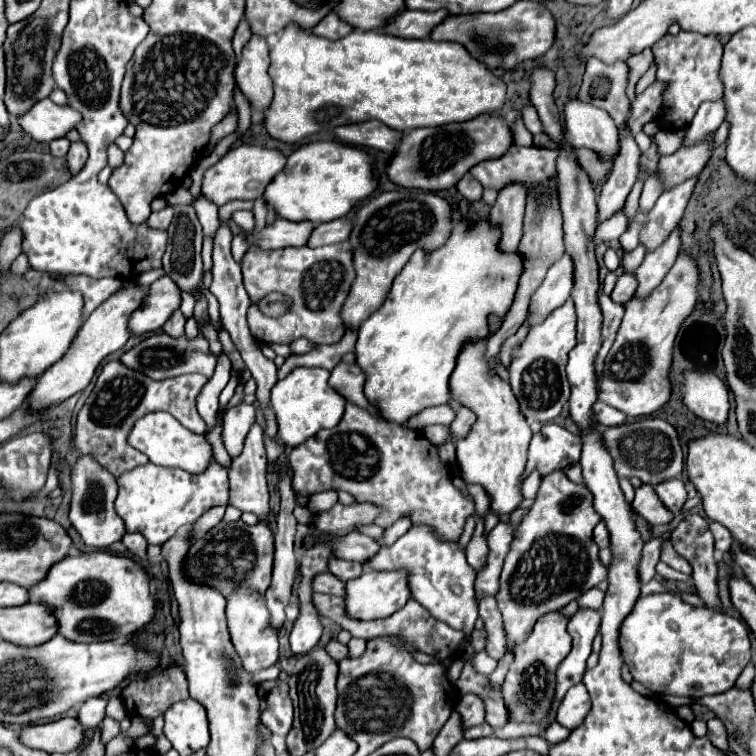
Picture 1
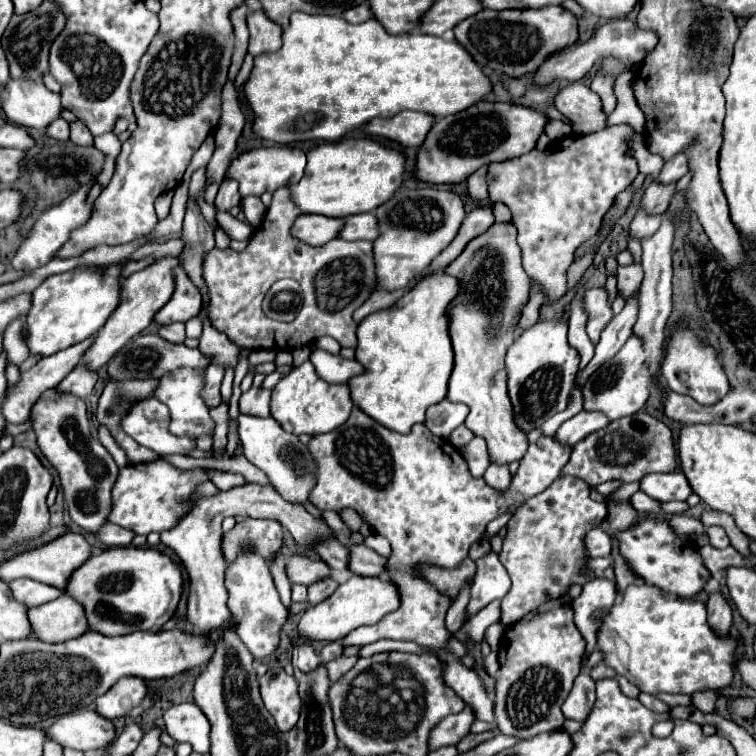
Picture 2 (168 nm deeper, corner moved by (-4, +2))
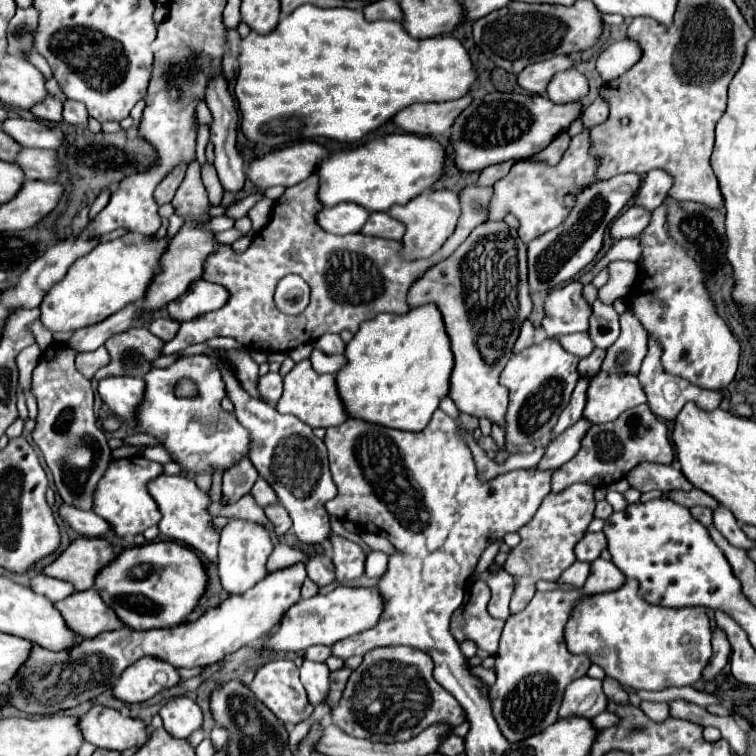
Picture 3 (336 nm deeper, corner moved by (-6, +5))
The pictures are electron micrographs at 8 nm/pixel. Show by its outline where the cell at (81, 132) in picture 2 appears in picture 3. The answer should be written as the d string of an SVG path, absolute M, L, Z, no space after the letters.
M66 99L66 101L64 101L62 117L64 117L64 121L68 121L68 123L72 123L72 125L86 125L86 121L88 121L88 111L86 111L86 107L84 107L80 101L70 101L70 99Z

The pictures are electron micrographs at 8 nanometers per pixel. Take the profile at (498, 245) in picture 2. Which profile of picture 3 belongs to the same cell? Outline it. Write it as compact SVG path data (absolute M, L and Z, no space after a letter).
M486 221L480 227L476 227L470 233L470 237L448 259L430 267L420 279L412 283L408 291L410 309L422 307L426 303L434 303L442 313L454 353L454 369L450 375L448 397L456 403L460 411L474 417L488 417L492 423L504 427L508 389L498 383L498 377L506 361L512 357L512 347L514 341L518 339L520 325L528 319L532 311L528 279L526 279L526 245L518 237L518 233L510 229L504 221Z

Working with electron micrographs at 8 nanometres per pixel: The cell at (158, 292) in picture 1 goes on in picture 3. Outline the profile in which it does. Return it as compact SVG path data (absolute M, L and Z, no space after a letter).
M200 279L200 281L194 281L182 297L178 297L170 305L166 305L166 309L172 319L182 323L182 321L190 321L198 315L216 311L222 305L226 305L226 301L228 301L228 293L222 285Z

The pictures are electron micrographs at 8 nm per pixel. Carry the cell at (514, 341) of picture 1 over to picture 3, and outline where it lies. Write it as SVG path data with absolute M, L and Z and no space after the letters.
M578 133L572 137L568 151L556 167L536 163L536 161L518 161L510 173L494 185L494 197L490 201L490 221L502 221L508 213L512 213L520 221L518 237L528 243L534 237L554 229L560 225L570 209L574 207L576 195L594 183L596 161L590 155L590 135Z

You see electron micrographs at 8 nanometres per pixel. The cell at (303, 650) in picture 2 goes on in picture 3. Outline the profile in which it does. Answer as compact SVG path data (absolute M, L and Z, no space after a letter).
M304 659L304 665L300 669L300 679L302 679L302 685L308 693L308 701L314 707L328 697L328 693L330 693L330 669L326 667L326 663L314 663L314 661Z

